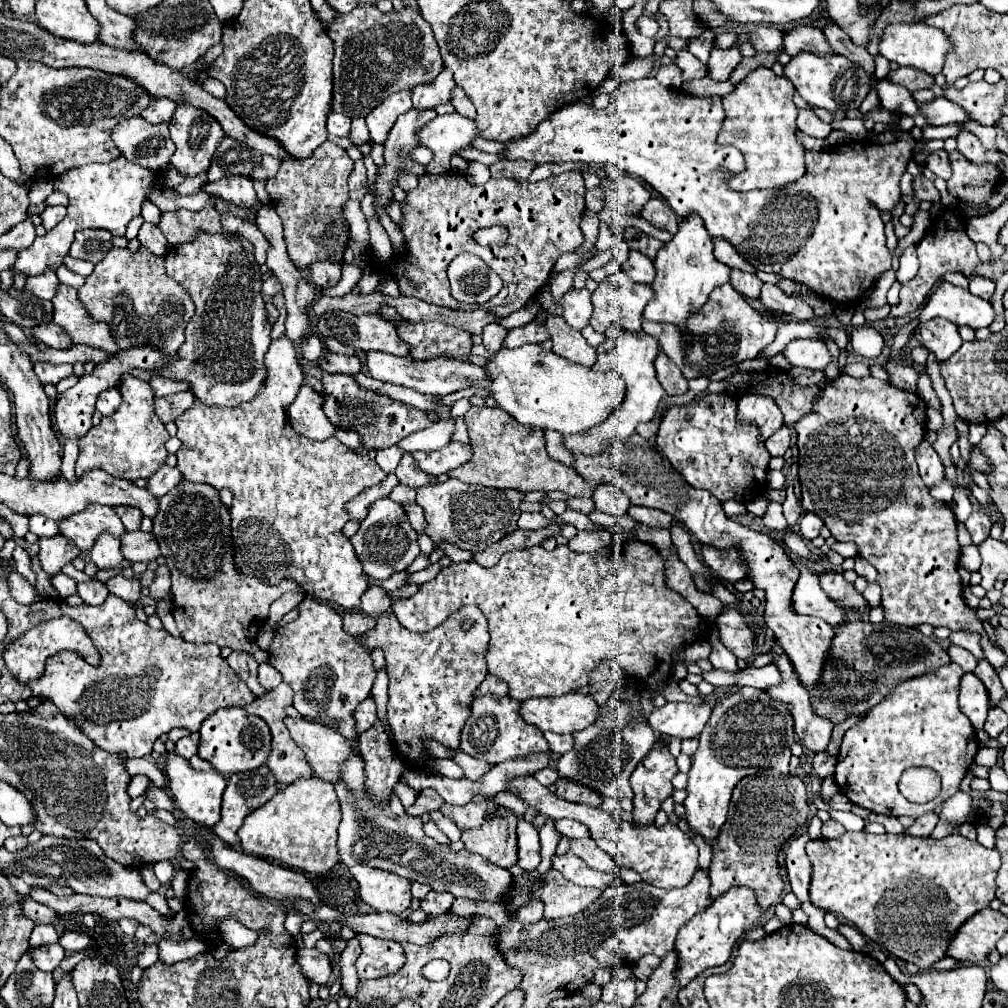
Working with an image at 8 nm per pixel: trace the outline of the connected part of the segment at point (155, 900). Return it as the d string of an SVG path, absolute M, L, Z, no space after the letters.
M152 892L152 894L146 898L146 902L148 902L154 910L158 910L162 916L172 918L172 910L170 910L170 906L168 906L164 894L160 894L160 892Z

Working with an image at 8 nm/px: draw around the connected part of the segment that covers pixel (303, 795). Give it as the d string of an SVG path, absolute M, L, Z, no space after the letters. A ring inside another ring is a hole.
M310 776L298 778L284 790L276 792L262 808L250 812L240 826L238 836L242 850L248 854L272 858L312 874L324 874L338 862L338 824L340 804L334 786L318 776Z

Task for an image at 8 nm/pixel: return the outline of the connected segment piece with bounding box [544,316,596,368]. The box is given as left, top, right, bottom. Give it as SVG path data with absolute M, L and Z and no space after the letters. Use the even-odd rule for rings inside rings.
M548 316L544 326L550 332L550 338L554 342L554 352L572 364L582 364L586 368L592 368L596 360L596 350L588 346L584 336L578 330L572 330L564 318L558 316Z

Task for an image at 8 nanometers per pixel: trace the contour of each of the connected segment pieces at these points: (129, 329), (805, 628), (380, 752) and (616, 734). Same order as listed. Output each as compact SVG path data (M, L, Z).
M112 248L78 290L78 300L96 322L108 324L114 342L122 350L148 346L162 354L176 354L184 342L184 328L194 314L188 292L168 278L164 258L146 248L140 248L136 254Z
M634 434L630 440L622 440L622 444L612 444L612 448L606 448L606 452L600 452L598 456L574 458L574 470L580 472L582 478L600 484L614 484L622 492L626 492L632 504L650 506L672 514L692 532L696 540L700 540L700 544L710 544L718 550L736 550L752 584L766 592L764 622L774 632L778 646L790 658L798 680L806 690L818 688L818 684L822 682L826 656L832 646L834 628L822 618L802 616L792 608L792 592L796 588L800 570L794 566L794 562L778 542L774 542L768 534L750 530L740 522L728 518L716 496L706 490L694 490L690 484L686 484L686 480L672 468L672 464L664 456L660 456L650 440L644 440L638 434Z
M376 720L370 730L360 734L358 748L366 762L366 796L370 796L370 800L378 806L388 804L392 788L398 784L406 766L396 758L398 754L390 746L380 720Z
M592 724L574 734L574 748L560 756L558 774L594 788L604 798L634 798L628 778L656 742L658 736L648 724L632 724L628 728L598 728Z

